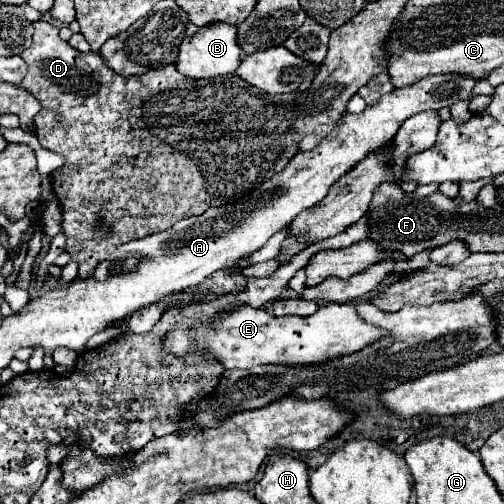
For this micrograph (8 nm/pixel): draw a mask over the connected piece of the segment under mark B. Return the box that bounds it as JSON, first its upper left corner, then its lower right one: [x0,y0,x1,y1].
[176,22,242,78]

